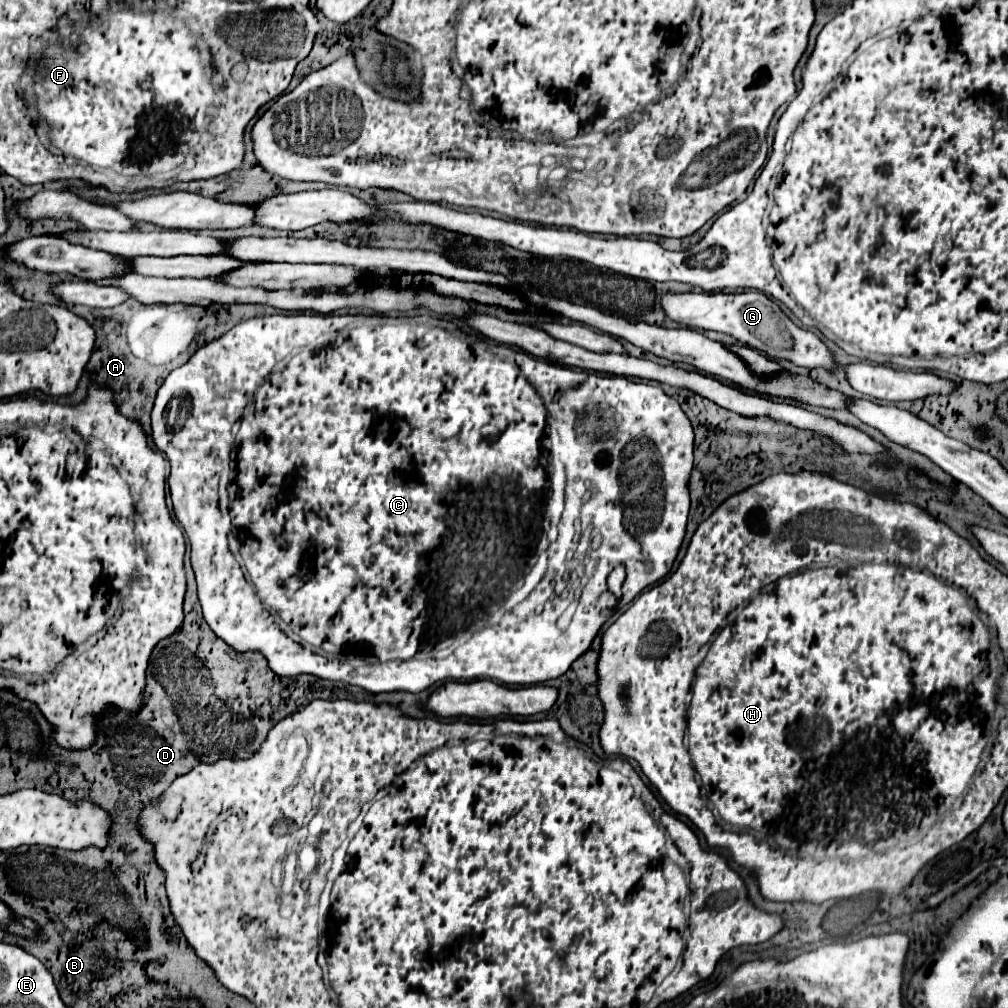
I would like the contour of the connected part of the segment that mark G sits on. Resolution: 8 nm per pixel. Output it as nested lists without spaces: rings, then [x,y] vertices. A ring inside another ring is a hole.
[[[750,290],[738,294],[664,294],[662,308],[680,326],[722,332],[750,348],[756,348],[758,352],[764,352],[768,358],[788,360],[808,370],[824,368],[828,372],[836,372],[836,360],[832,350],[814,332],[796,326],[766,294]]]

